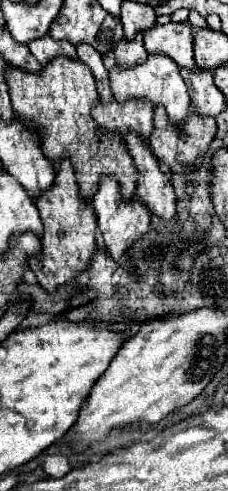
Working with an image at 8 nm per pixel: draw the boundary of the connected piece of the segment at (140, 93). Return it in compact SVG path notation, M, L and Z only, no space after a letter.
M147 55L147 61L137 67L113 67L111 71L111 89L113 97L117 101L127 101L131 97L147 97L153 101L153 105L163 105L167 109L167 115L173 123L181 125L183 119L189 115L189 93L185 87L185 81L179 75L177 63L165 55Z

